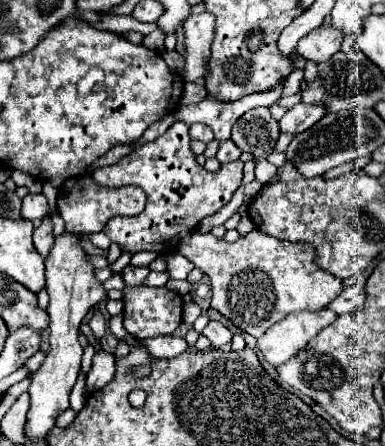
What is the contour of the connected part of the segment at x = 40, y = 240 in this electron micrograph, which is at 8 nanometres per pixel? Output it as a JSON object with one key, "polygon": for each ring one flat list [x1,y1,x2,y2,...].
{"polygon":[[48,217,42,219,42,225,34,229,34,245,36,249,46,257,48,255,48,249,52,249,52,221]]}

